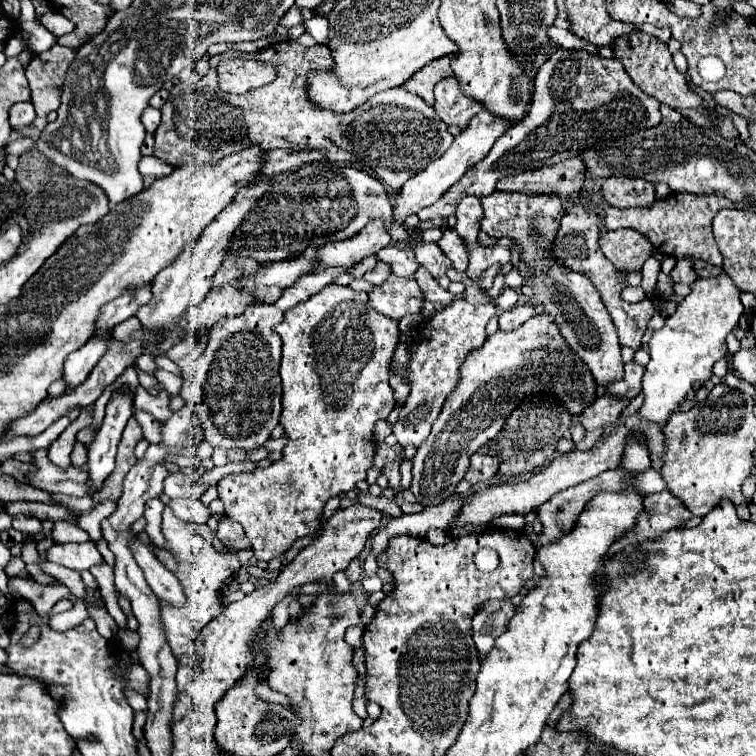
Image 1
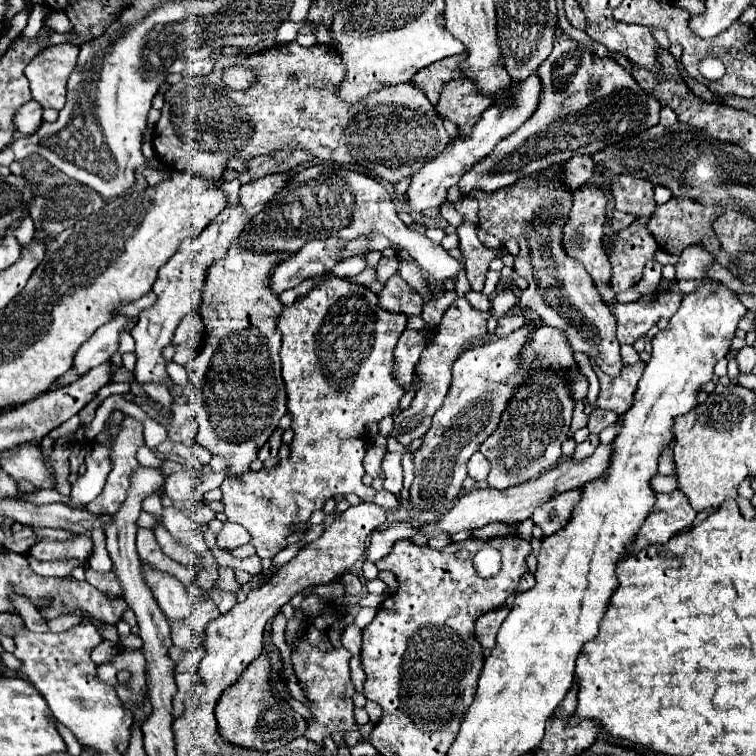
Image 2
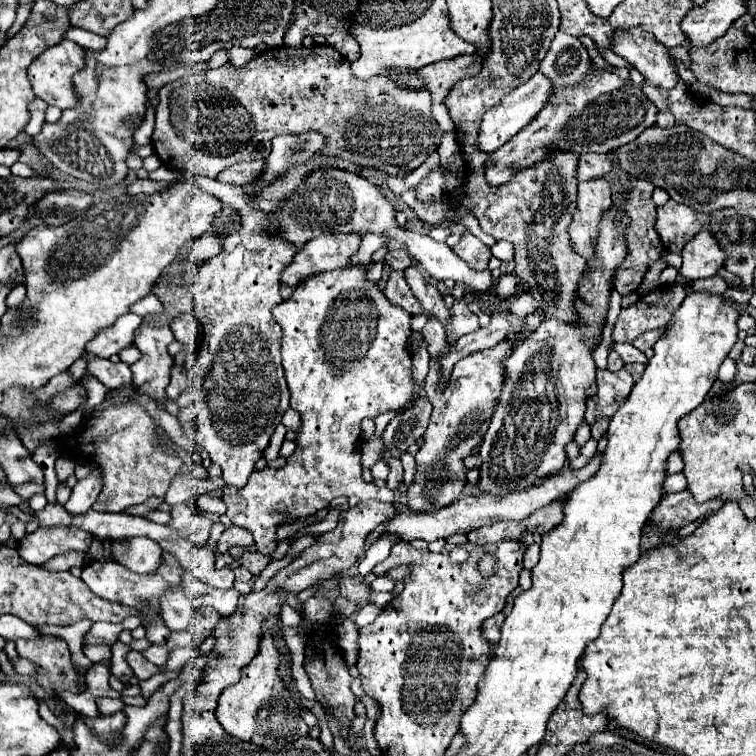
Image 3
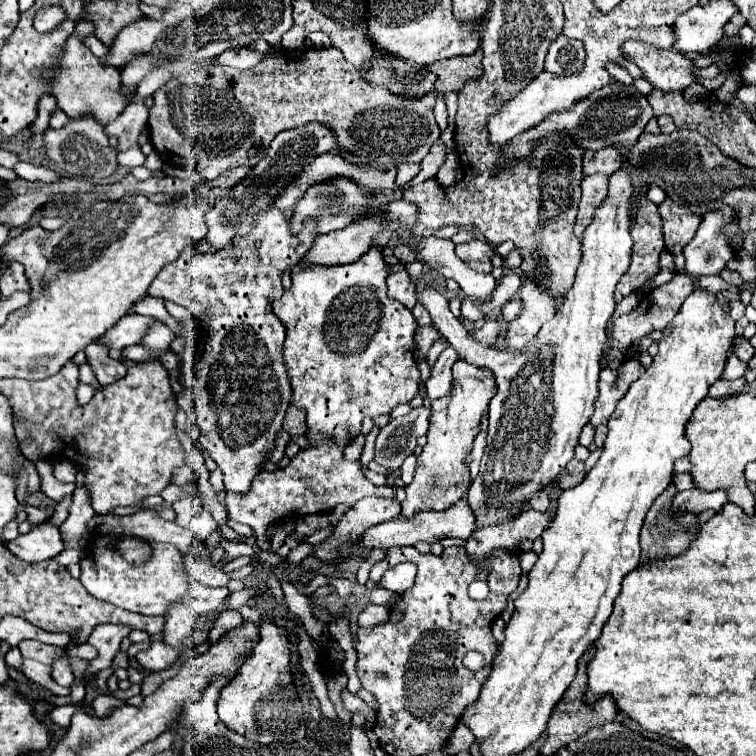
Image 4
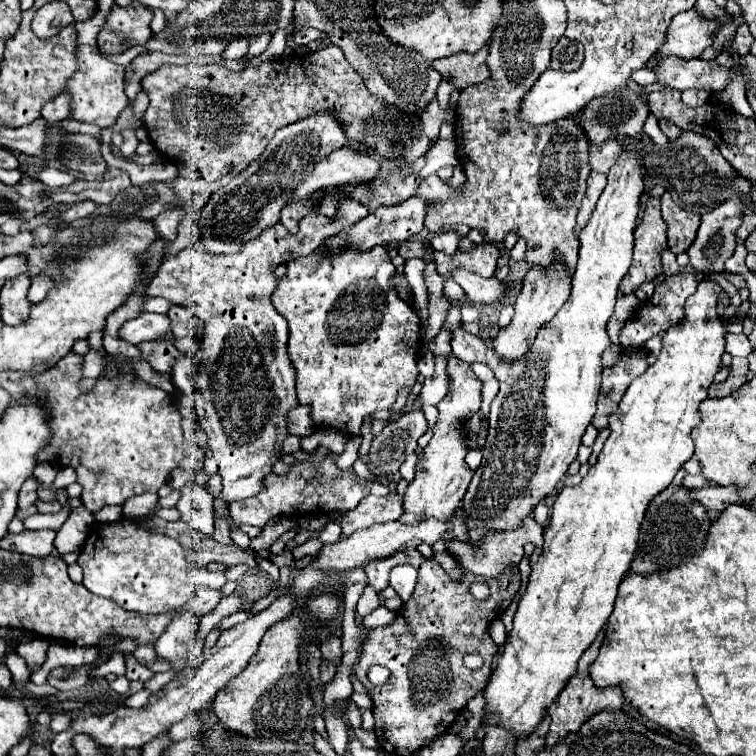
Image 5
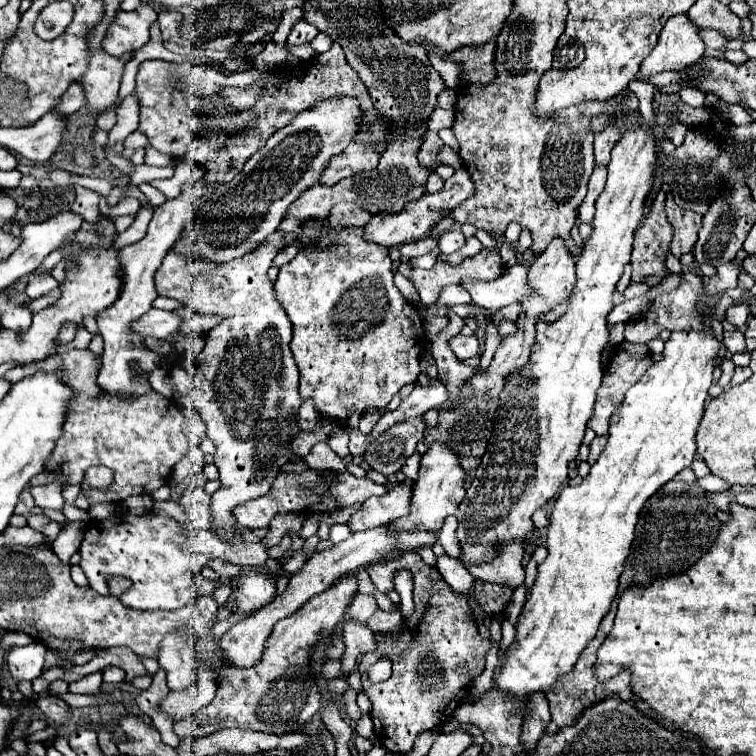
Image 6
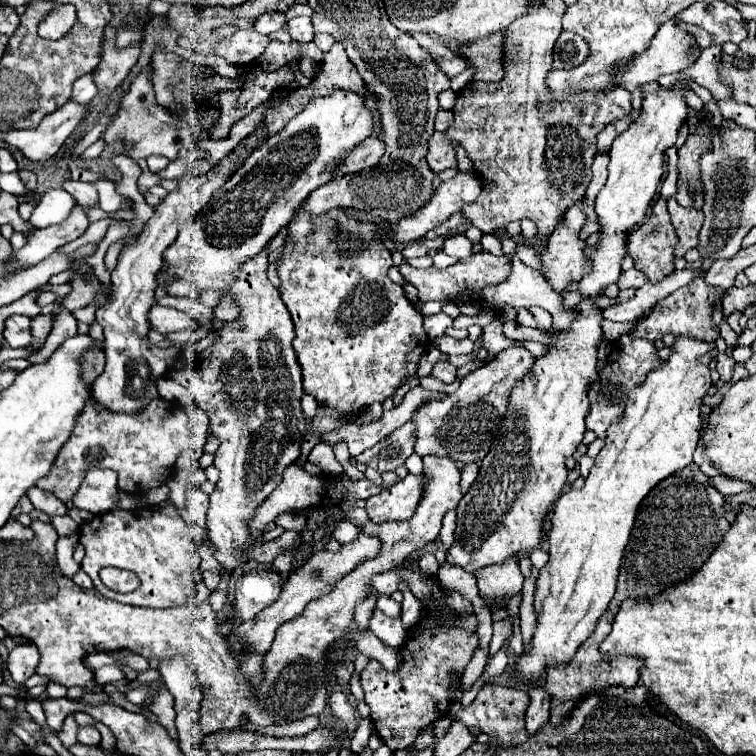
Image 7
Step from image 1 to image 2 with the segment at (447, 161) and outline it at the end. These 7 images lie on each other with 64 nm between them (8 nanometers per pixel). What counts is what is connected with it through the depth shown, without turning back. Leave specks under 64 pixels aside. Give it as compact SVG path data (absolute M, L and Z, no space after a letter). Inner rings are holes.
M532 74L532 76L528 76L528 80L524 80L520 84L518 96L510 102L510 106L506 106L506 108L504 106L490 106L488 110L484 110L480 120L472 126L472 132L468 136L456 138L450 148L446 148L442 154L438 154L438 158L424 164L412 176L412 180L406 178L404 182L394 184L398 192L404 192L404 186L408 186L408 182L410 182L410 186L408 186L408 190L404 194L404 200L408 204L408 208L412 212L422 212L426 208L440 206L446 200L448 188L456 186L460 182L460 178L464 176L464 172L468 172L476 162L486 158L494 150L494 146L500 142L500 138L512 134L520 124L524 124L532 116L532 112L538 106L538 94L540 94L540 78L536 74Z

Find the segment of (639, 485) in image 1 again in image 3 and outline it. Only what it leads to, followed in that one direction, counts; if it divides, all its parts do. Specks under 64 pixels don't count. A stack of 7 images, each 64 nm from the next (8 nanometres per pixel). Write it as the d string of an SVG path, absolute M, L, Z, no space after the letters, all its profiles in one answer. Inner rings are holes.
M672 474L664 480L664 492L680 492L686 488L686 480L682 474Z

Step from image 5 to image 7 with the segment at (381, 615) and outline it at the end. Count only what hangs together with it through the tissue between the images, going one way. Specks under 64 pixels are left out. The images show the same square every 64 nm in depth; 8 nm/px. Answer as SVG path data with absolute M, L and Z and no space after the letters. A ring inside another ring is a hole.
M374 610L372 618L370 618L370 630L388 646L392 648L400 648L406 640L406 630L402 626L402 620L394 620L388 618L384 612Z

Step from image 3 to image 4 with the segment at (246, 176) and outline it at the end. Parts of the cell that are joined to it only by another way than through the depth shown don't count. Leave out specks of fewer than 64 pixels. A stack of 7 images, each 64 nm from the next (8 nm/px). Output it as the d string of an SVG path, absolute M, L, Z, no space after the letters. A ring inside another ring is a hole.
M238 166L238 168L232 168L232 170L224 172L224 174L220 174L220 176L214 180L214 184L216 184L216 186L222 186L222 188L232 188L240 178L248 176L248 170L252 170L252 166Z

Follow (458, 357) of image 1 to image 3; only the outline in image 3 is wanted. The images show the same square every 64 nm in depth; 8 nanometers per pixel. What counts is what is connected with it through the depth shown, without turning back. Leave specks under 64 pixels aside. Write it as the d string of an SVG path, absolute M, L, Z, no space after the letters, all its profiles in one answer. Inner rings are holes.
M464 298L456 300L450 310L452 310L452 318L444 324L444 330L446 330L446 346L440 350L438 360L442 356L446 356L454 348L454 344L458 342L460 336L470 334L470 332L476 332L480 328L476 312L472 312L472 308L468 306L468 302ZM418 398L410 408L406 408L402 414L390 420L390 424L382 434L386 442L384 460L388 460L390 456L400 458L404 452L408 452L408 448L416 442L416 438L420 438L428 428L432 408L434 406L428 398Z

